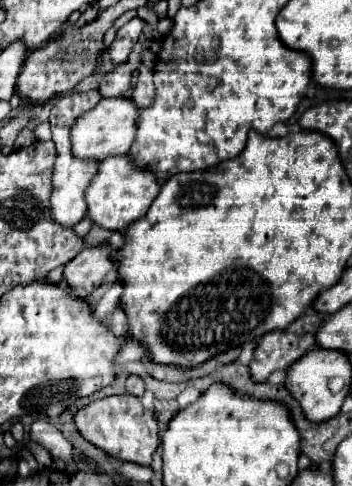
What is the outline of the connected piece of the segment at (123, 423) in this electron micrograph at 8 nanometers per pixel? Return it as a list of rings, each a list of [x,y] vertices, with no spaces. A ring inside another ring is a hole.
[[[132,394],[122,396],[108,396],[96,402],[90,402],[76,414],[76,426],[84,434],[86,440],[104,448],[110,456],[136,462],[136,464],[150,464],[152,454],[156,452],[160,438],[158,438],[158,422],[152,410],[146,410],[140,398]]]

